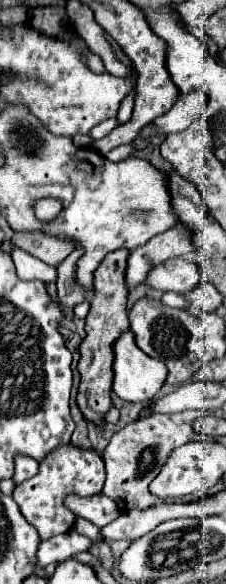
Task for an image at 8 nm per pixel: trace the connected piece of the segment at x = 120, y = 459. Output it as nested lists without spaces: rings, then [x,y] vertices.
[[[184,412],[178,414],[152,414],[148,418],[140,418],[128,426],[124,426],[120,432],[116,432],[106,446],[102,458],[106,464],[106,484],[104,494],[118,502],[120,510],[132,510],[132,508],[152,508],[156,504],[168,502],[150,492],[150,482],[158,476],[160,466],[164,466],[166,458],[172,450],[176,450],[182,444],[198,440],[198,432],[194,430],[196,418],[202,416],[202,412]]]

